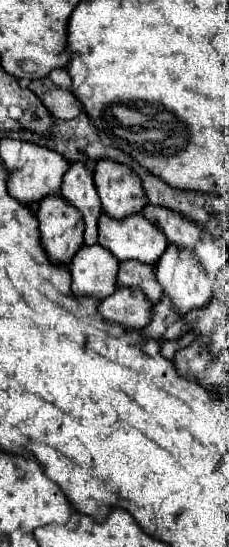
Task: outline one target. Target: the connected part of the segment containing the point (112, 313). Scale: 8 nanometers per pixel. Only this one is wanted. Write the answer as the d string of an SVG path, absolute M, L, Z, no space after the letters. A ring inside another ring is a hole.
M118 288L112 296L100 302L100 314L106 320L126 328L144 328L152 320L152 302L138 288Z

